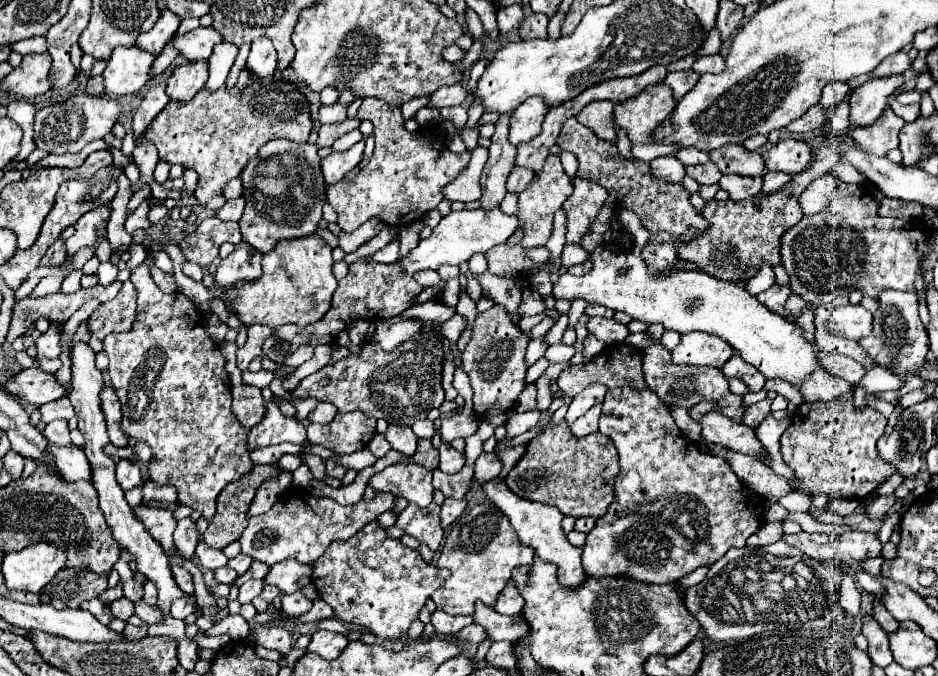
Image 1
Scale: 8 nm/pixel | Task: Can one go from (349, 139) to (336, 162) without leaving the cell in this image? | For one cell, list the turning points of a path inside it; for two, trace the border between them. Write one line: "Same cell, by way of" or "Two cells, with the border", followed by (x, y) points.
Two cells, with the border (333, 152), (342, 153), (342, 151), (348, 151), (348, 149), (350, 149), (352, 145), (355, 145), (356, 143), (358, 143), (358, 141), (363, 140)

